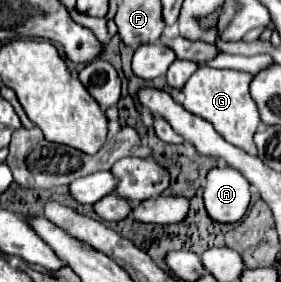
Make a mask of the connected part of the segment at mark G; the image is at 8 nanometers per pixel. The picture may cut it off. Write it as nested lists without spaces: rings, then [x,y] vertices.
[[[200,66],[192,78],[188,78],[188,82],[182,86],[182,94],[184,94],[184,102],[182,106],[212,122],[214,128],[234,146],[242,148],[248,154],[256,154],[256,146],[252,142],[252,136],[260,124],[260,116],[258,116],[258,108],[254,104],[254,100],[248,94],[248,84],[250,84],[252,76],[246,72],[238,72],[238,70],[218,70],[218,68],[208,68],[208,66]]]

